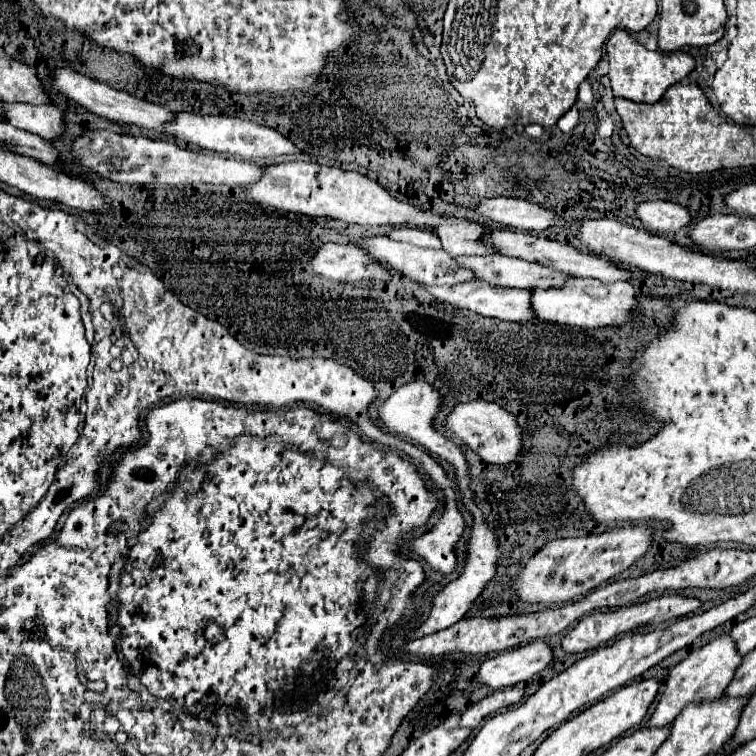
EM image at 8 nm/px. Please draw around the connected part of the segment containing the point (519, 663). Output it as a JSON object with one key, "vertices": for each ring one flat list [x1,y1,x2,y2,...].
{"vertices":[[531,641,523,647,499,653,483,661,479,673,475,675,475,681,489,687,491,691,507,689,517,683,529,681,533,675,543,671,549,665,551,657,553,653,547,643]]}

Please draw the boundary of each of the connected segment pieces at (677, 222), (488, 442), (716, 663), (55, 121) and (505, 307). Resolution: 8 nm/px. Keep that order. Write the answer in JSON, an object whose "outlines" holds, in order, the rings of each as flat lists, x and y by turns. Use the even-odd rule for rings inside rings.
{"outlines":[[[645,201,635,207,637,219,653,233,677,231,687,227,691,217,685,207,671,201]],[[483,399,459,403,449,411,443,425,453,437,465,443,471,451,475,451,485,463,507,465,515,461,517,453,521,451,521,429,513,419,513,415,509,415,509,411,501,409,497,403,483,401]],[[729,635,725,637,717,637,711,643,707,643,705,647,693,651,687,659,683,659,679,665,675,665,669,673,669,679,665,683,665,691,651,715,651,719,647,721,647,727,667,727,673,723,673,719,689,705,689,703,705,703,705,701,713,701,719,699,729,681,733,679,733,673,737,669,737,665,741,663,741,655,737,655,735,647,733,647,733,639]],[[5,103,5,115,1,117,9,125,31,131,47,141,63,133,63,111,55,105]],[[469,281,469,283,459,283,453,287,425,287,425,289,441,303,469,309,483,317,497,317,503,321,521,321,521,323,533,319,533,311,531,311,531,303,529,303,529,297,531,297,529,289,499,287,499,285,489,285,485,281]]]}

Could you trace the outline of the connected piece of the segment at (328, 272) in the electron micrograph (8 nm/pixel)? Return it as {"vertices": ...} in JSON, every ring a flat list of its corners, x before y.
{"vertices":[[319,245,309,261,309,269,315,275,323,275,339,283,355,283,361,279,389,279,389,271,383,265,369,259,355,245]]}

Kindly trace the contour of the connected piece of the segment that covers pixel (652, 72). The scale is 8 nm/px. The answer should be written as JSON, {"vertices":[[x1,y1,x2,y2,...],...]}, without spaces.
{"vertices":[[617,29,607,41,609,57,609,79,615,97,625,97,635,103,655,103,663,93,677,81,683,81,695,67,695,59,685,51,649,51,639,41,635,41,625,29]]}

